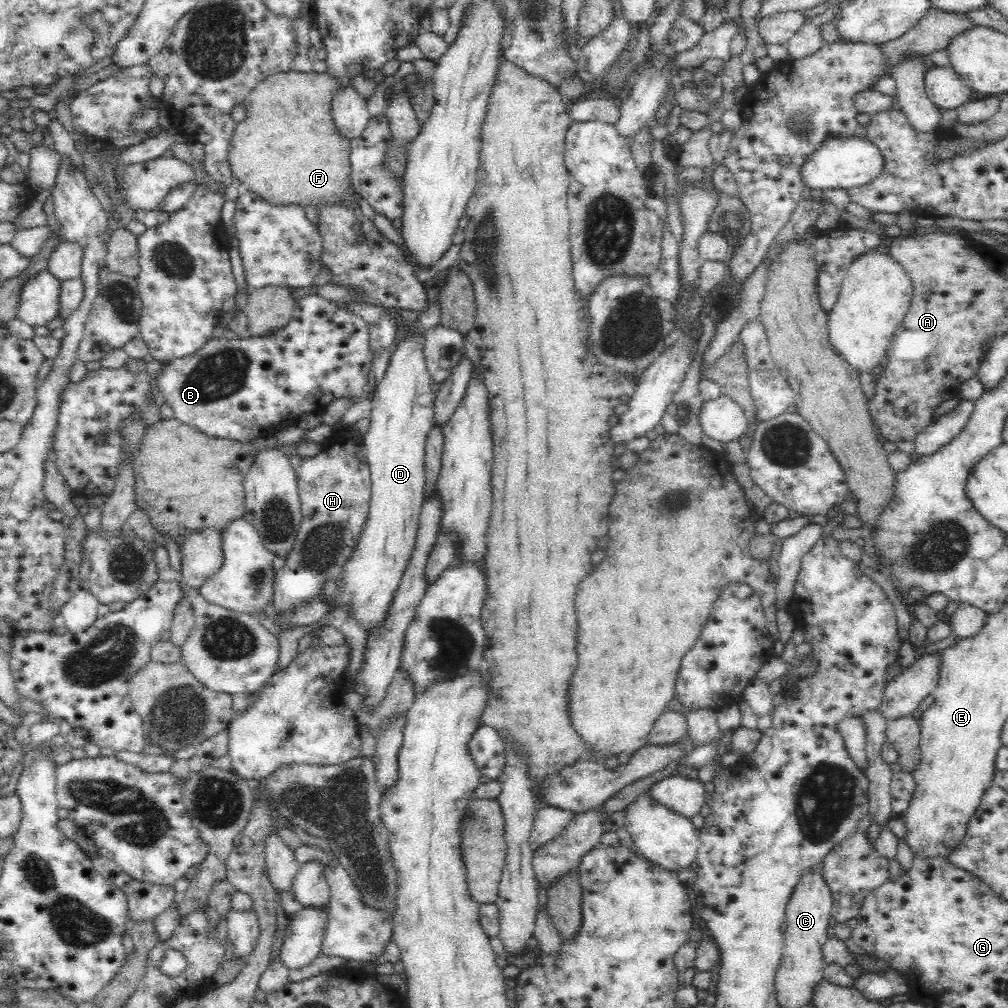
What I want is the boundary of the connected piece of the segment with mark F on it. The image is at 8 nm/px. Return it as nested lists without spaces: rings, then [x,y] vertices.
[[[289,72],[272,73],[262,80],[244,100],[244,108],[246,108],[246,120],[235,125],[234,133],[230,142],[229,163],[233,178],[239,180],[241,184],[246,184],[249,191],[254,191],[266,198],[266,202],[274,206],[284,207],[299,207],[300,209],[312,205],[318,208],[321,204],[326,205],[328,199],[343,198],[343,202],[348,202],[348,205],[354,204],[353,200],[357,195],[355,190],[348,184],[348,176],[350,174],[350,159],[351,142],[345,141],[340,134],[337,133],[336,125],[334,125],[332,113],[332,100],[337,92],[337,82],[333,81],[328,74],[320,74],[313,72]]]

